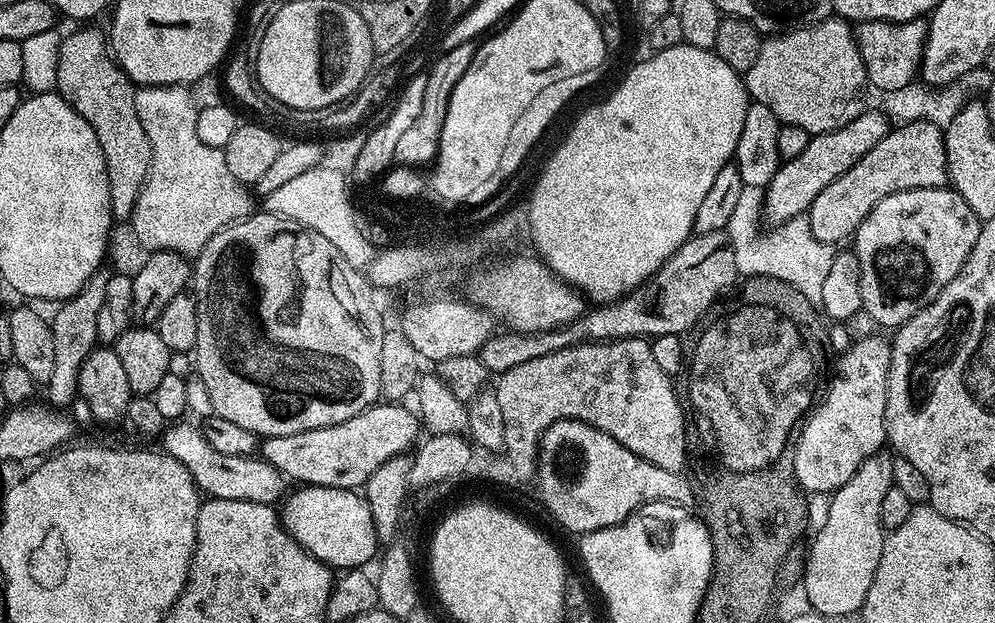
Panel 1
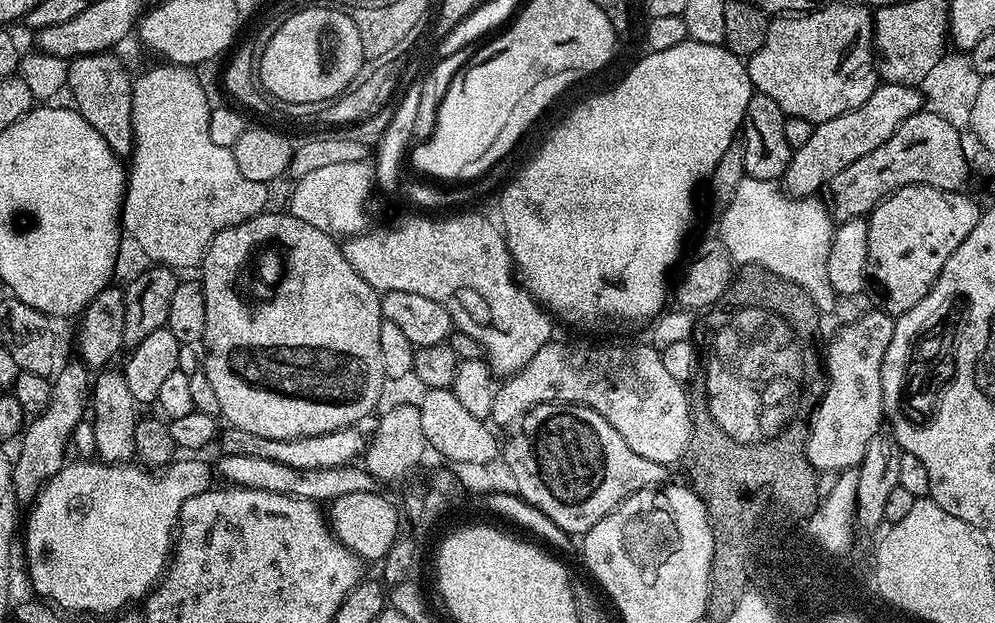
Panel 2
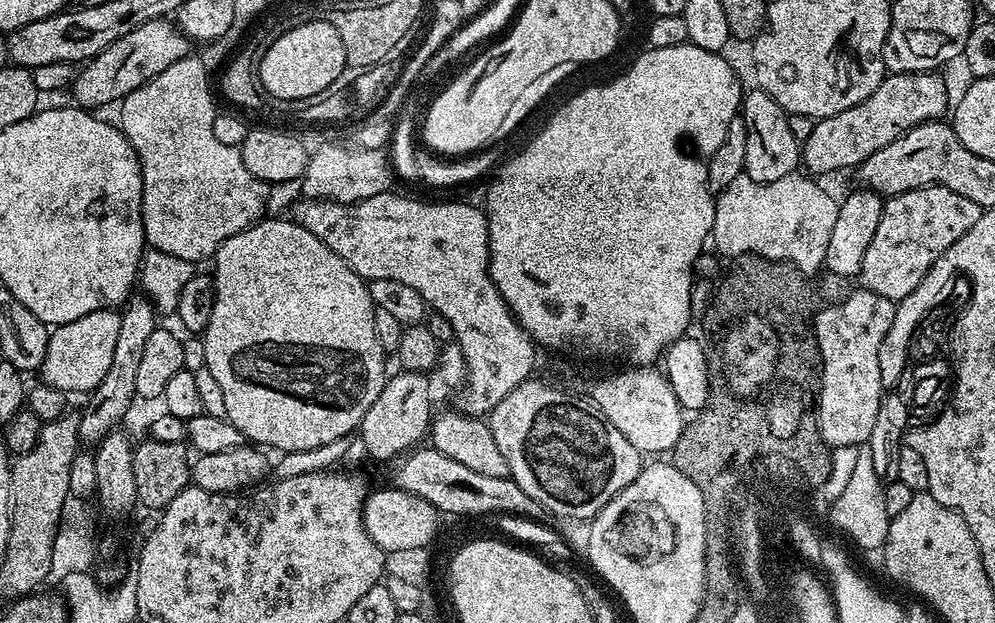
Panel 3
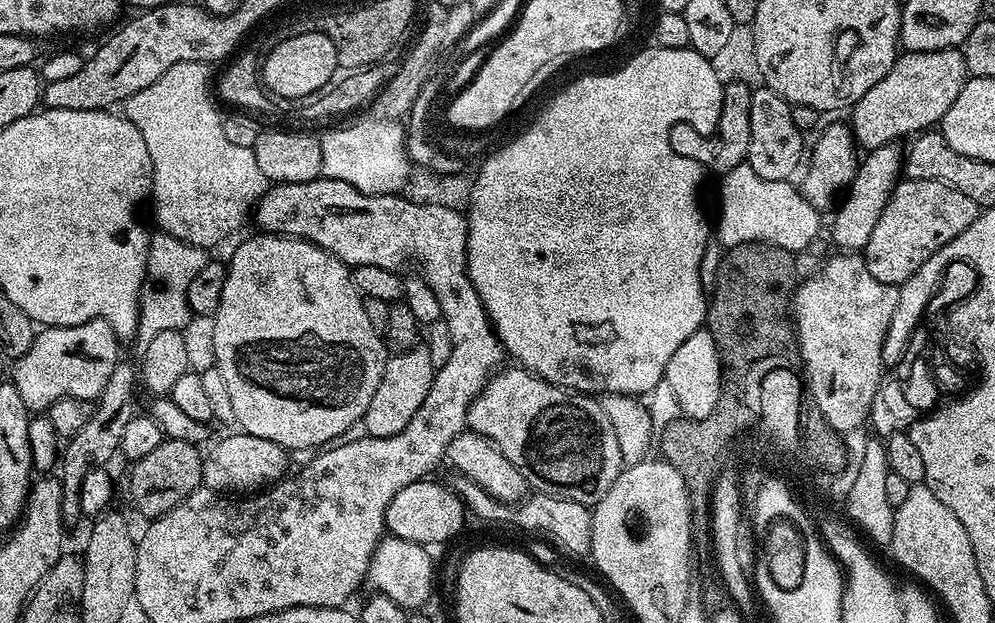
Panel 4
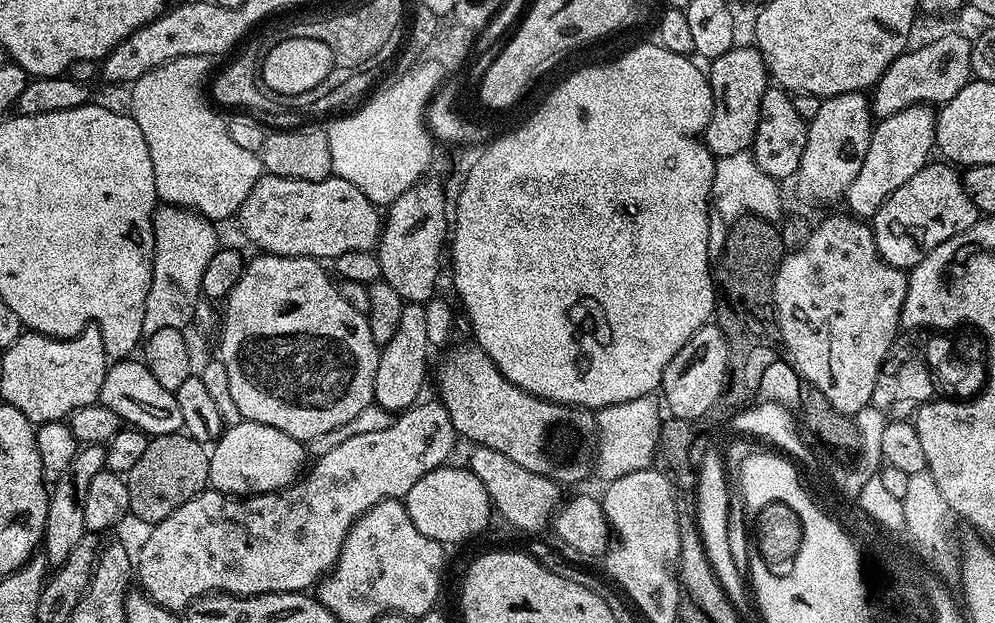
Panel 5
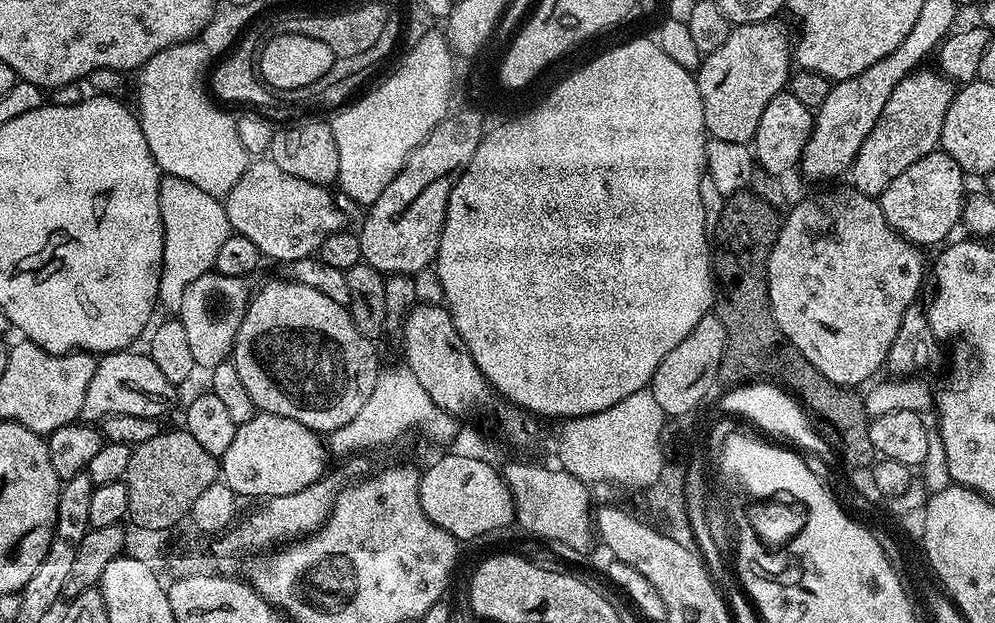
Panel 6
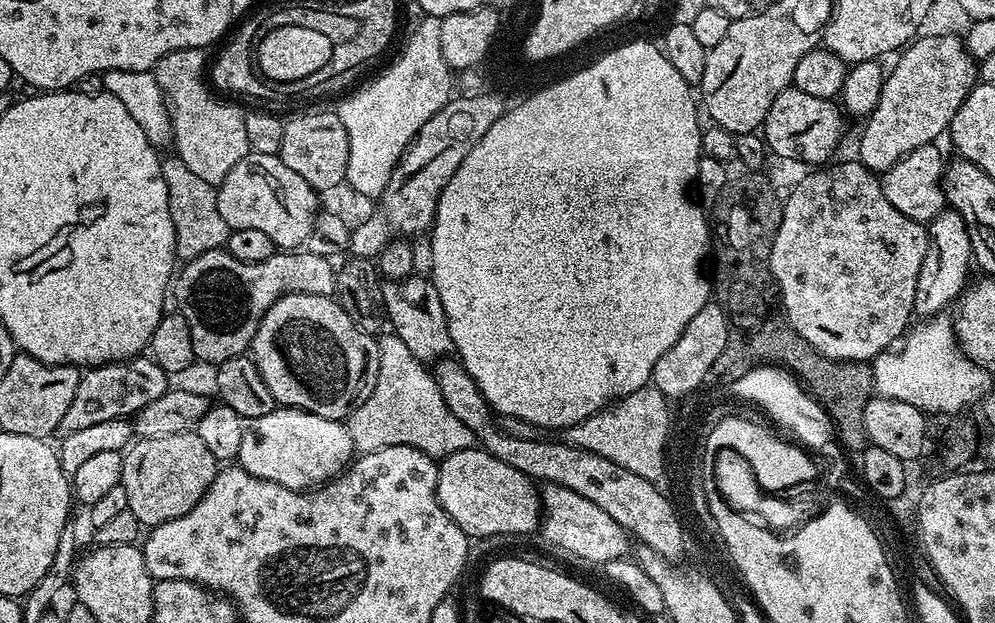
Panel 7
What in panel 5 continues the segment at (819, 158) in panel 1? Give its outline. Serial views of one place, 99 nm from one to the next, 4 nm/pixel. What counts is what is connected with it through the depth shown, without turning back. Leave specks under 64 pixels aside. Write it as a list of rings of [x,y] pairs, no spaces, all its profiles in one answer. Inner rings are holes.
[[[956,30],[930,41],[929,44],[922,45],[921,48],[909,47],[885,70],[882,78],[871,89],[870,101],[873,117],[893,116],[915,104],[943,106],[946,102],[950,102],[950,98],[954,98],[954,94],[958,94],[958,90],[962,90],[973,79],[970,66],[971,53],[972,40]]]

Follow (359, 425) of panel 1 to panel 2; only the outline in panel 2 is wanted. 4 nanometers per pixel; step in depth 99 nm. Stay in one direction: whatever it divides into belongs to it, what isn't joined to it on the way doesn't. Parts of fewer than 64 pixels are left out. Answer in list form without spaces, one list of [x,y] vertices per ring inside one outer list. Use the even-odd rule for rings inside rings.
[[[225,427],[218,436],[219,451],[226,456],[246,454],[250,458],[270,458],[270,462],[282,462],[286,466],[298,466],[298,470],[318,470],[319,468],[347,468],[359,461],[366,449],[366,436],[359,427],[339,428],[326,434],[306,438],[262,438],[262,434],[250,434],[241,428]]]

